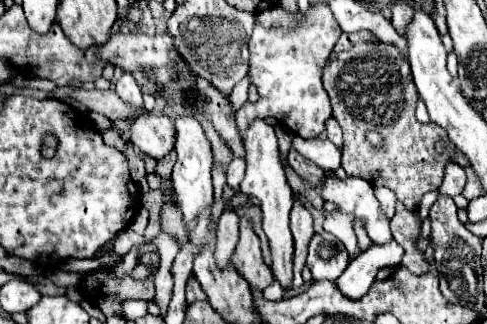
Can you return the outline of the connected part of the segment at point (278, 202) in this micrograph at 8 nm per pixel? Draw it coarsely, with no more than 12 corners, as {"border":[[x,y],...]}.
{"border":[[272,126],[246,132],[240,190],[258,198],[272,274],[292,286],[294,238],[286,182]]}

